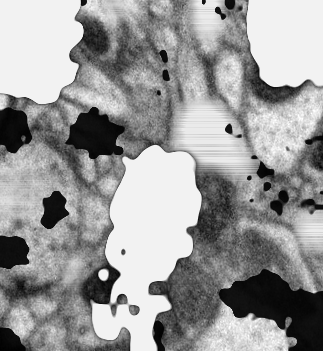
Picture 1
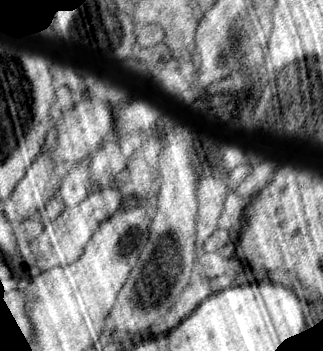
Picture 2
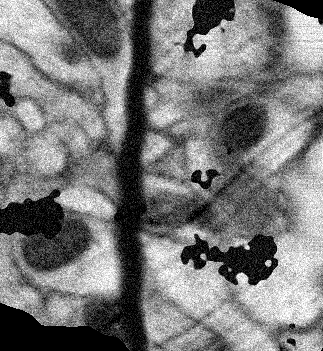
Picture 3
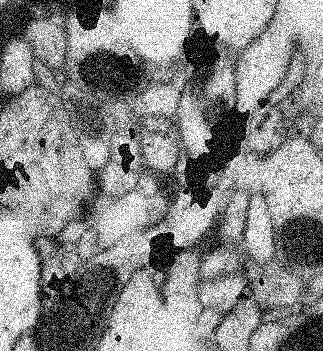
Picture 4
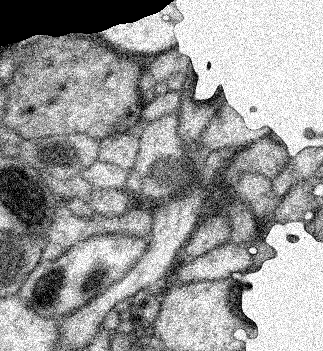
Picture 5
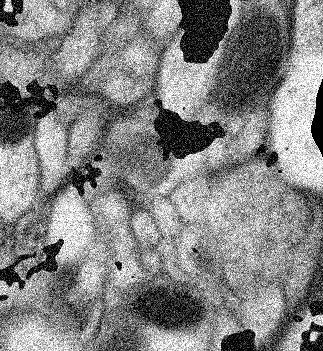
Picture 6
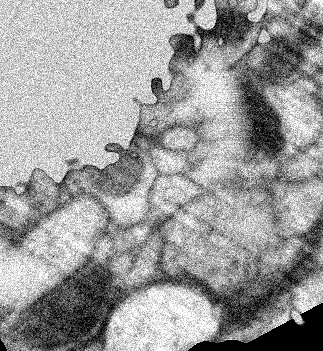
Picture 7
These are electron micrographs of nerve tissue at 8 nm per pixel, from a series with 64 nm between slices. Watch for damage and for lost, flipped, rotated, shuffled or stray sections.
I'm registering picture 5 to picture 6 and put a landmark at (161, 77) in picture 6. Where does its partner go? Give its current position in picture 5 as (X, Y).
(247, 140)

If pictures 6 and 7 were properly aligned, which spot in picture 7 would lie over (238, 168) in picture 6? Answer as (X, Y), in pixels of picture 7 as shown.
(164, 248)

